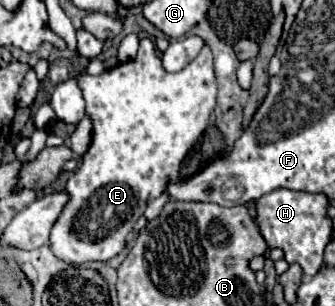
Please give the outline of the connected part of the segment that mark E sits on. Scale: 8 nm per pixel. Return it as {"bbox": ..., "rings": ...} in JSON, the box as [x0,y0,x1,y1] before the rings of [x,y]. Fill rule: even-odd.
{"bbox":[50,39,216,265],"rings":[[[142,39],[136,59],[120,63],[114,69],[108,69],[106,73],[98,77],[80,75],[78,81],[80,81],[80,91],[86,101],[86,113],[94,121],[92,143],[82,157],[80,169],[76,169],[70,175],[64,187],[64,193],[68,193],[70,199],[64,205],[60,217],[56,219],[50,231],[52,253],[58,259],[66,261],[68,265],[108,261],[124,249],[126,237],[134,229],[134,223],[144,213],[146,205],[166,191],[168,181],[176,181],[176,177],[180,177],[180,165],[184,157],[188,155],[188,151],[196,145],[196,141],[208,129],[210,113],[216,105],[216,77],[212,69],[212,53],[208,47],[202,47],[200,55],[194,61],[190,61],[180,73],[168,73],[164,71],[160,57],[156,55],[154,43],[150,39]],[[88,199],[94,199],[94,221],[98,223],[98,231],[94,233],[94,237],[90,237],[86,229],[86,223],[92,223],[92,221],[78,219]]]}

